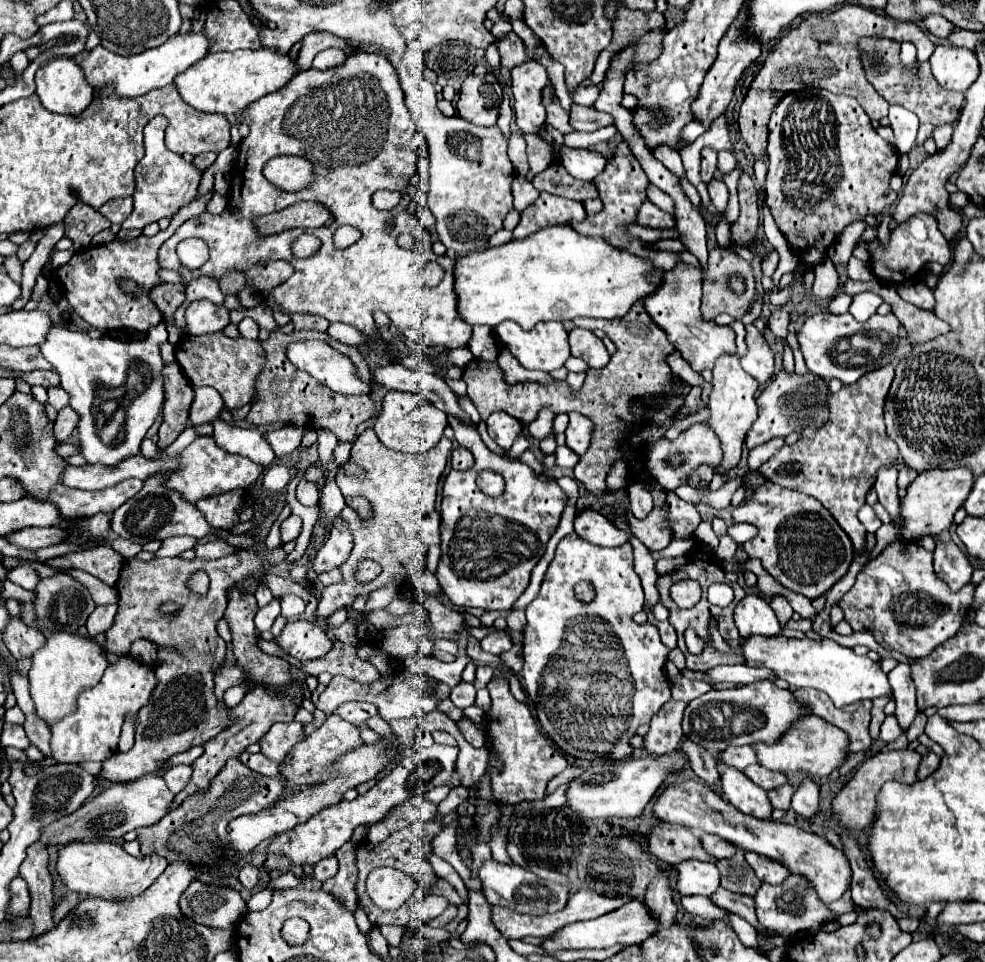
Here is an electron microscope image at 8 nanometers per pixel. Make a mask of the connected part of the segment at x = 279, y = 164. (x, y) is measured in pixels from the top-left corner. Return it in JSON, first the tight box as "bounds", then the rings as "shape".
{"bounds":[263,156,315,192],"shape":[[[277,156],[265,164],[263,174],[277,188],[299,192],[315,182],[315,164],[303,156]]]}

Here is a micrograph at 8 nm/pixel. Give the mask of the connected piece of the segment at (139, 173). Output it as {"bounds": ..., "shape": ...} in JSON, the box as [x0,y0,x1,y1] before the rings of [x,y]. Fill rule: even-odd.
{"bounds":[123,116,201,228],"shape":[[[155,116],[145,126],[145,156],[135,168],[135,208],[131,216],[123,222],[123,228],[145,228],[151,222],[161,218],[171,218],[181,206],[189,204],[197,196],[197,186],[201,180],[201,170],[185,162],[179,154],[173,154],[165,146],[165,128],[167,118]]]}

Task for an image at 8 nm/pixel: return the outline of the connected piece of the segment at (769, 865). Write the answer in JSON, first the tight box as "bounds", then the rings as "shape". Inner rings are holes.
{"bounds":[745,852,789,884],"shape":[[[745,852],[745,860],[749,862],[749,866],[753,868],[755,876],[761,880],[761,882],[767,882],[767,884],[779,884],[783,882],[789,872],[783,864],[775,864],[773,860],[765,860],[763,856],[757,856],[753,852]]]}

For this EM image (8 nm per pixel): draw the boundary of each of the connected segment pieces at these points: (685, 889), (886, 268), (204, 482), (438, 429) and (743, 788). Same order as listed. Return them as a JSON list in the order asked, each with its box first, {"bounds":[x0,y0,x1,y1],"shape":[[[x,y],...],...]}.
[{"bounds":[673,860,719,896],"shape":[[[683,860],[681,864],[673,864],[677,872],[677,890],[681,896],[703,894],[709,896],[719,886],[719,870],[713,862],[701,860]]]},{"bounds":[869,216,951,284],"shape":[[[913,216],[913,220],[907,220],[905,224],[899,224],[891,232],[891,242],[887,248],[881,248],[879,242],[871,242],[869,246],[871,252],[871,268],[873,274],[881,280],[887,280],[891,284],[903,282],[903,280],[913,280],[917,272],[929,264],[929,262],[939,262],[939,264],[949,264],[951,262],[951,248],[945,236],[939,232],[937,222],[931,216]]]},{"bounds":[165,436,263,502],"shape":[[[201,436],[189,448],[185,448],[181,454],[181,462],[183,462],[181,470],[171,474],[165,480],[165,486],[179,490],[189,502],[195,502],[201,496],[213,496],[227,490],[235,490],[235,488],[249,488],[263,472],[263,468],[251,462],[249,458],[221,450],[211,436]]]},{"bounds":[375,390,447,454],"shape":[[[389,390],[383,400],[383,410],[375,424],[375,434],[387,448],[407,452],[407,454],[421,454],[427,452],[437,444],[443,436],[443,428],[447,426],[447,414],[439,412],[431,402],[427,402],[421,394]]]},{"bounds":[721,768,771,818],"shape":[[[725,768],[721,772],[721,788],[723,796],[735,804],[745,814],[751,814],[755,818],[769,818],[771,816],[771,802],[767,798],[767,792],[761,790],[753,780],[749,780],[741,770],[737,768]]]}]

